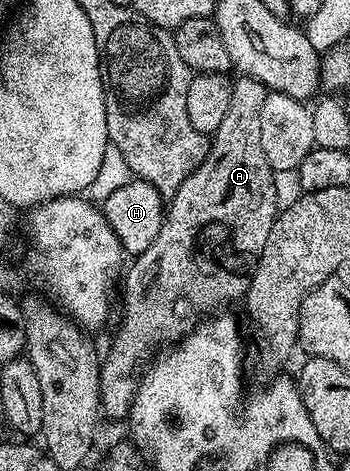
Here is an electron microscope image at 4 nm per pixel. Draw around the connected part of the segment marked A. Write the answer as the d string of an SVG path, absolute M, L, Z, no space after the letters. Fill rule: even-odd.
M231 89L228 113L224 115L224 120L220 120L220 128L216 128L209 139L210 151L207 154L205 151L204 157L193 167L178 191L169 195L156 240L152 240L152 244L148 244L148 248L131 261L134 262L131 266L129 263L125 267L120 282L122 323L110 342L106 358L104 354L101 359L98 371L101 409L105 413L107 410L114 418L125 419L129 415L130 405L138 392L140 375L157 350L164 349L169 342L178 344L193 335L196 327L205 319L202 318L205 314L237 298L239 301L250 287L250 274L247 272L253 271L254 265L258 263L260 252L264 252L264 244L268 240L268 232L272 232L272 224L280 213L278 186L274 183L276 172L270 167L270 161L264 156L264 148L260 144L260 120L262 109L268 105L268 94L265 89L253 89Z

